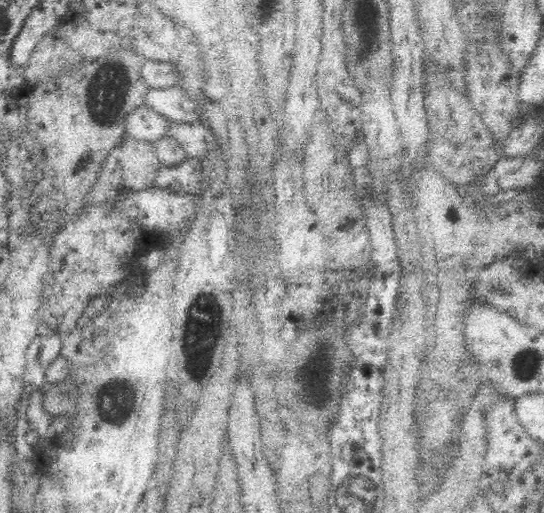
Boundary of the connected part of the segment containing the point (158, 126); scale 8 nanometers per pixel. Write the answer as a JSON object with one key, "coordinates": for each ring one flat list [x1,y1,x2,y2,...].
{"coordinates":[[144,104,126,116,125,134,132,136,132,139,152,143,166,137,168,126,170,121,166,117,150,110,150,107,146,108]]}

